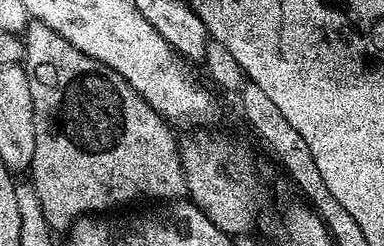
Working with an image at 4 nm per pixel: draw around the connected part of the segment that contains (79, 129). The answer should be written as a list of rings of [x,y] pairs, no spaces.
[[[30,19],[23,39],[23,67],[29,76],[35,122],[31,183],[50,228],[68,230],[82,216],[105,214],[108,208],[129,204],[140,196],[157,200],[153,202],[173,202],[186,195],[179,140],[173,137],[174,129],[120,74],[83,54],[63,34],[55,34],[51,26],[43,26],[38,20]]]

